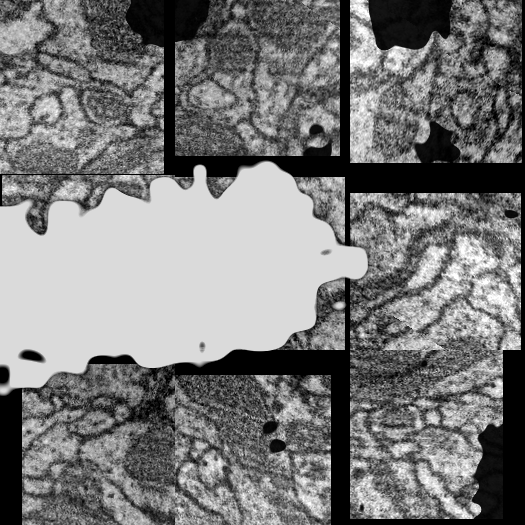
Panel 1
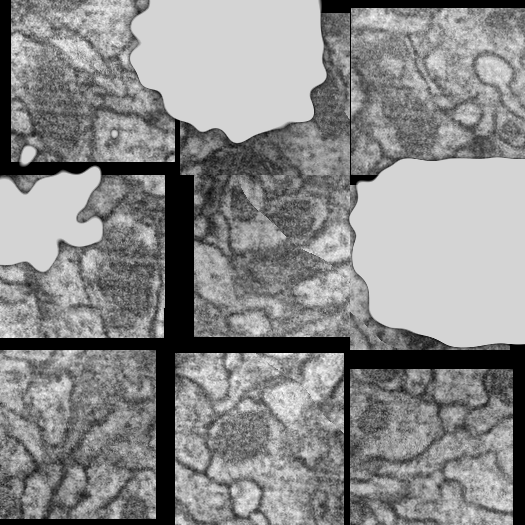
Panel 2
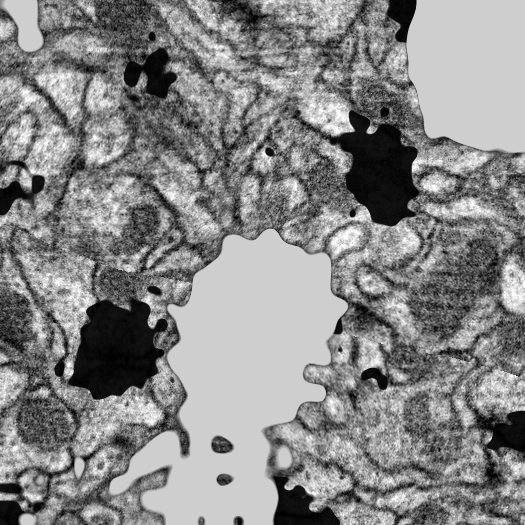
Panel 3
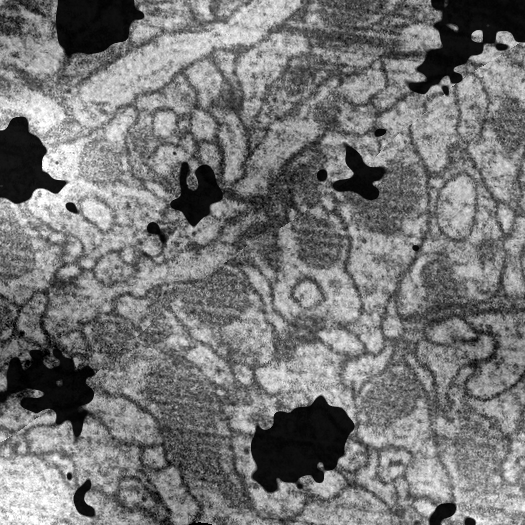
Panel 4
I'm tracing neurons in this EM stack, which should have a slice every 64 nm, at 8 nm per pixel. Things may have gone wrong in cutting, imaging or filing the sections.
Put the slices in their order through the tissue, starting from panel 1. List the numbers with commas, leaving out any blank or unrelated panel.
1, 4, 3, 2

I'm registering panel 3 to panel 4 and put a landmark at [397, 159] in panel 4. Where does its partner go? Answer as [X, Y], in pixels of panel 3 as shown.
[77, 215]

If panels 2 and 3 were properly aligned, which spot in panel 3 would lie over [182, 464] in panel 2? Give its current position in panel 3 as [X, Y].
[94, 453]

